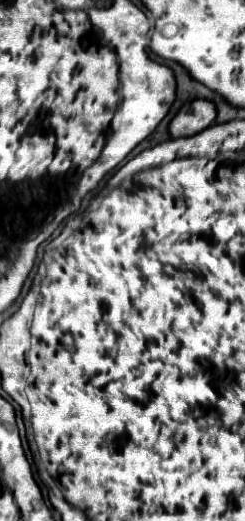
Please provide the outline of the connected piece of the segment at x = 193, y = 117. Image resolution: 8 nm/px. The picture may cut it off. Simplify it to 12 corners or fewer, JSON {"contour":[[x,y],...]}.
{"contour":[[211,101],[185,103],[169,123],[171,137],[207,129],[217,111]]}

